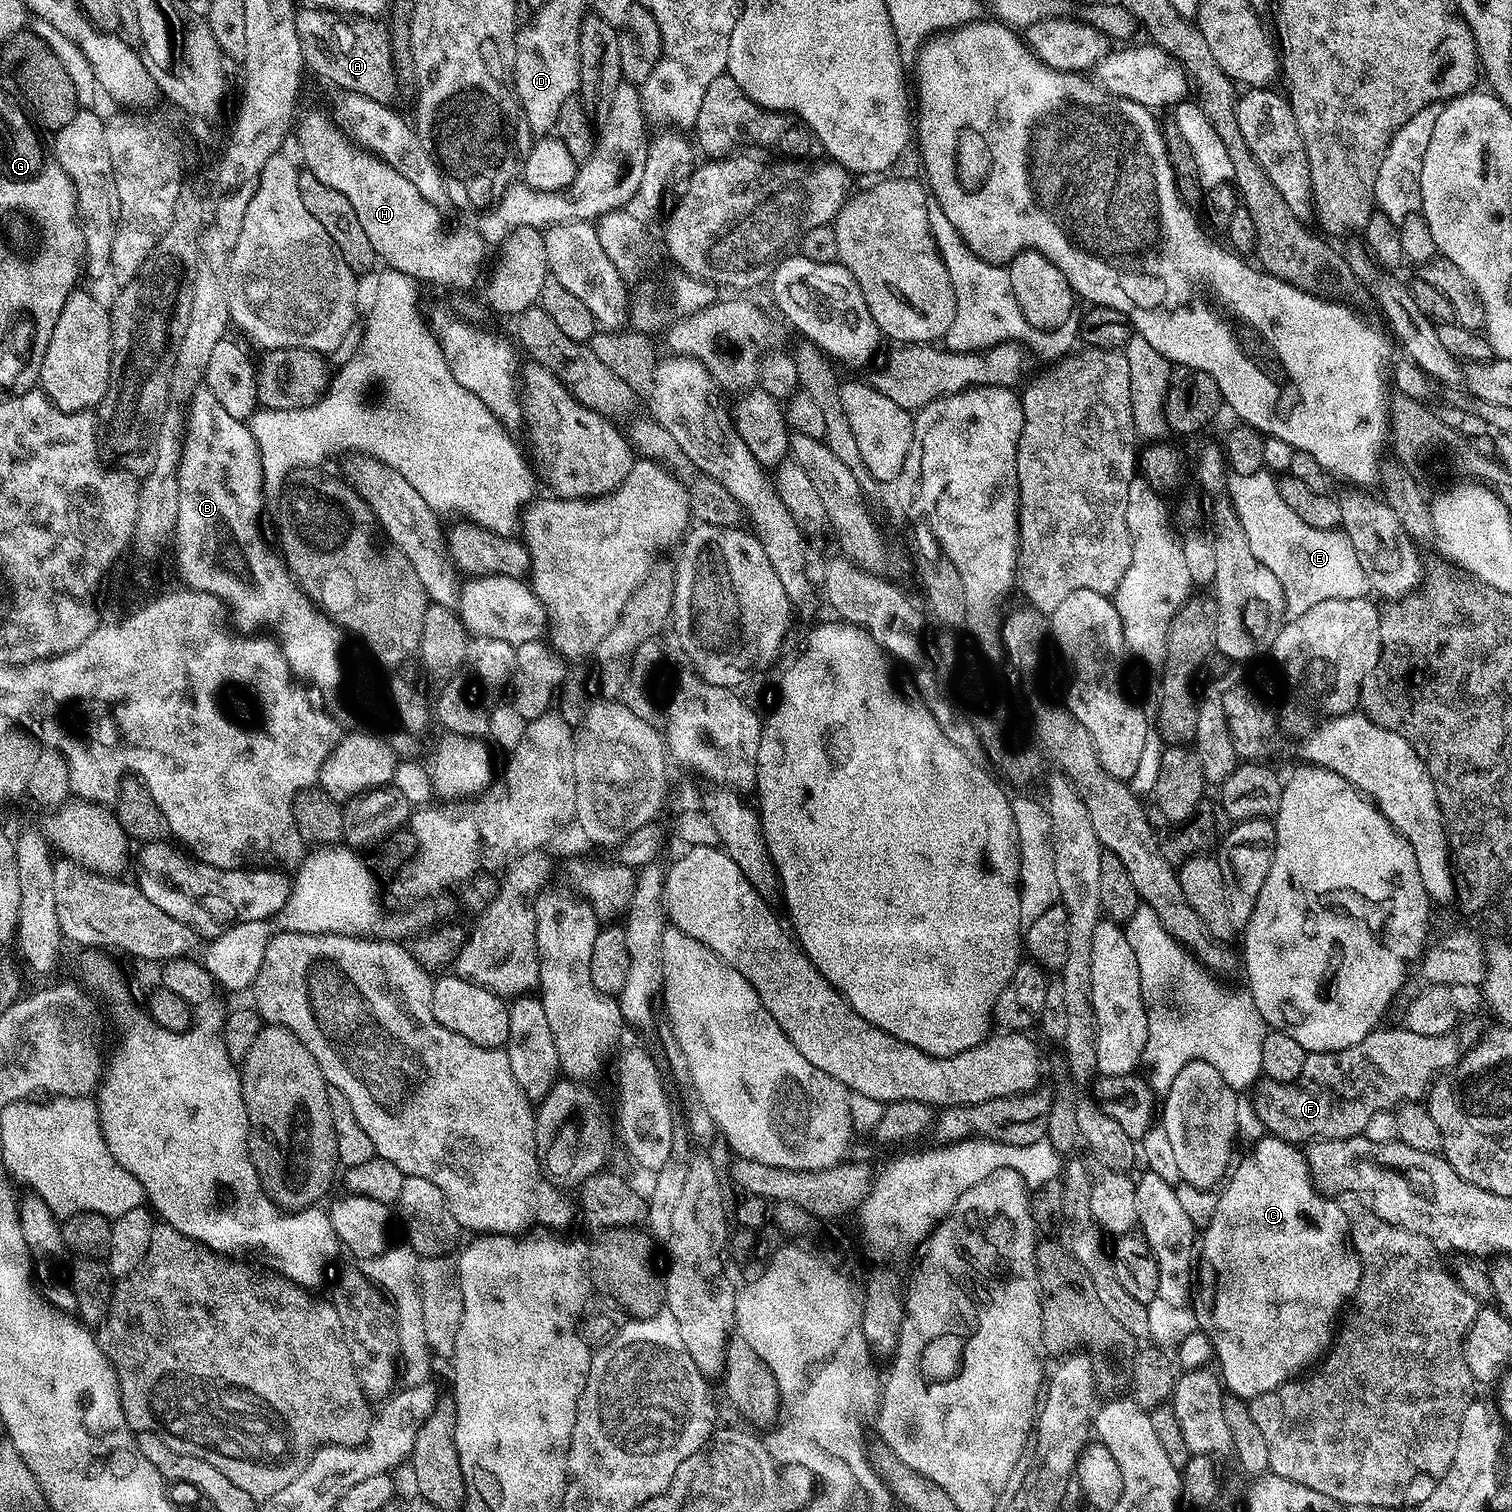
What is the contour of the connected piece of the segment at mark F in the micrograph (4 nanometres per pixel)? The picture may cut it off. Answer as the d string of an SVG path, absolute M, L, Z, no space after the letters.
M1403 1026L1384 1027L1377 1027L1376 1031L1362 1038L1362 1042L1346 1050L1310 1052L1306 1066L1302 1066L1302 1074L1292 1084L1267 1078L1257 1080L1251 1093L1252 1108L1264 1127L1263 1131L1297 1146L1307 1145L1317 1138L1347 1140L1351 1136L1361 1135L1366 1122L1370 1122L1374 1114L1395 1109L1401 1102L1423 1101L1434 1077L1455 1068L1458 1059L1455 1035L1427 1036L1414 1034Z

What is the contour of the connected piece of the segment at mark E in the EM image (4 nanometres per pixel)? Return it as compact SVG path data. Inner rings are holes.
M1267 470L1245 476L1229 471L1226 496L1246 530L1250 554L1254 554L1254 558L1258 558L1258 562L1262 562L1262 566L1282 582L1287 615L1300 616L1310 610L1310 606L1318 606L1318 602L1330 598L1368 596L1368 579L1348 535L1334 528L1318 530L1306 526L1306 522L1302 522L1286 502L1282 502L1276 482L1277 477Z

